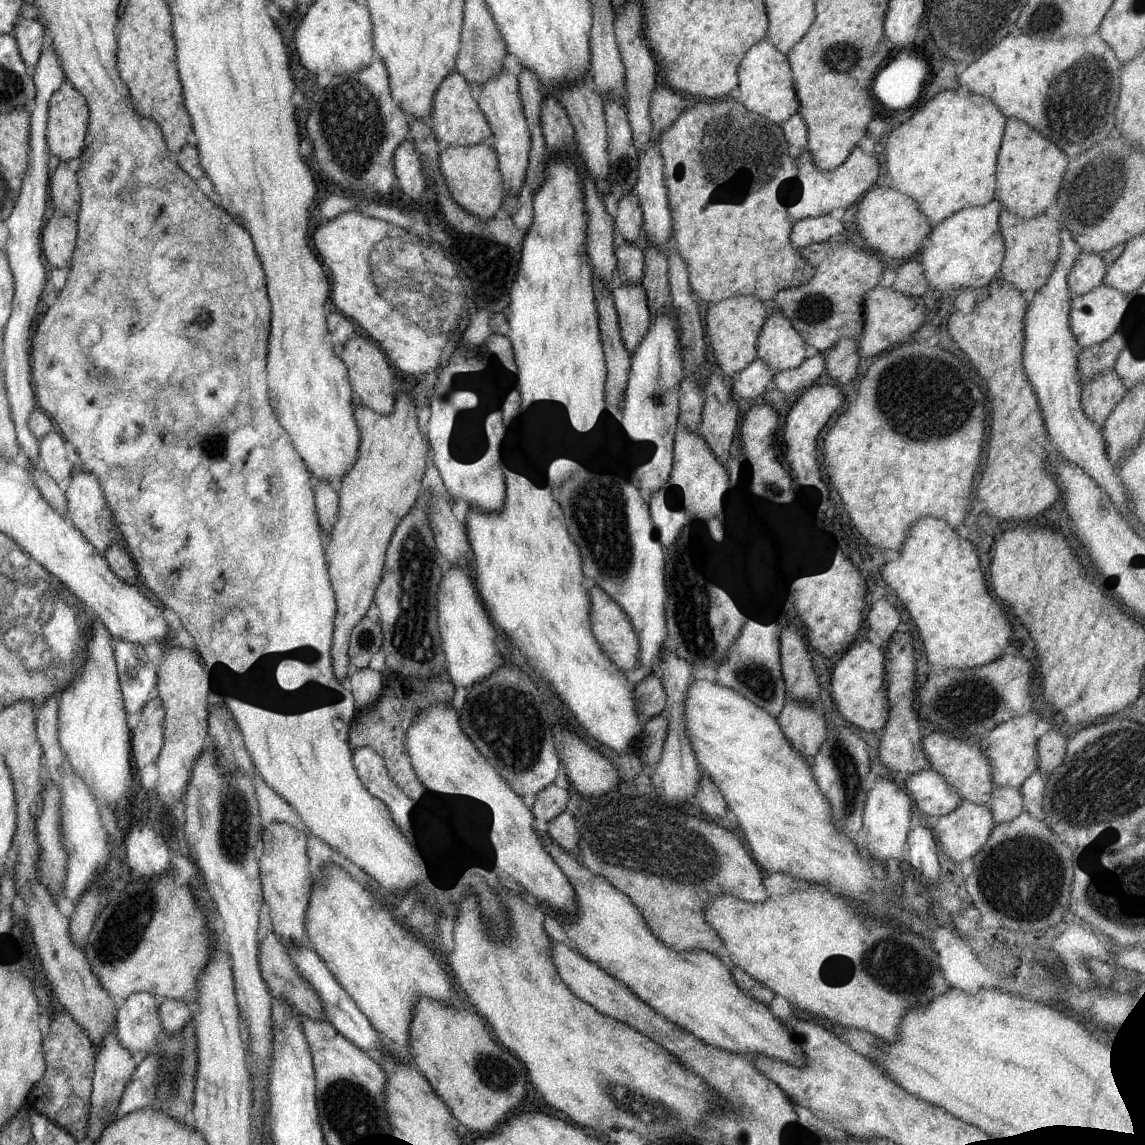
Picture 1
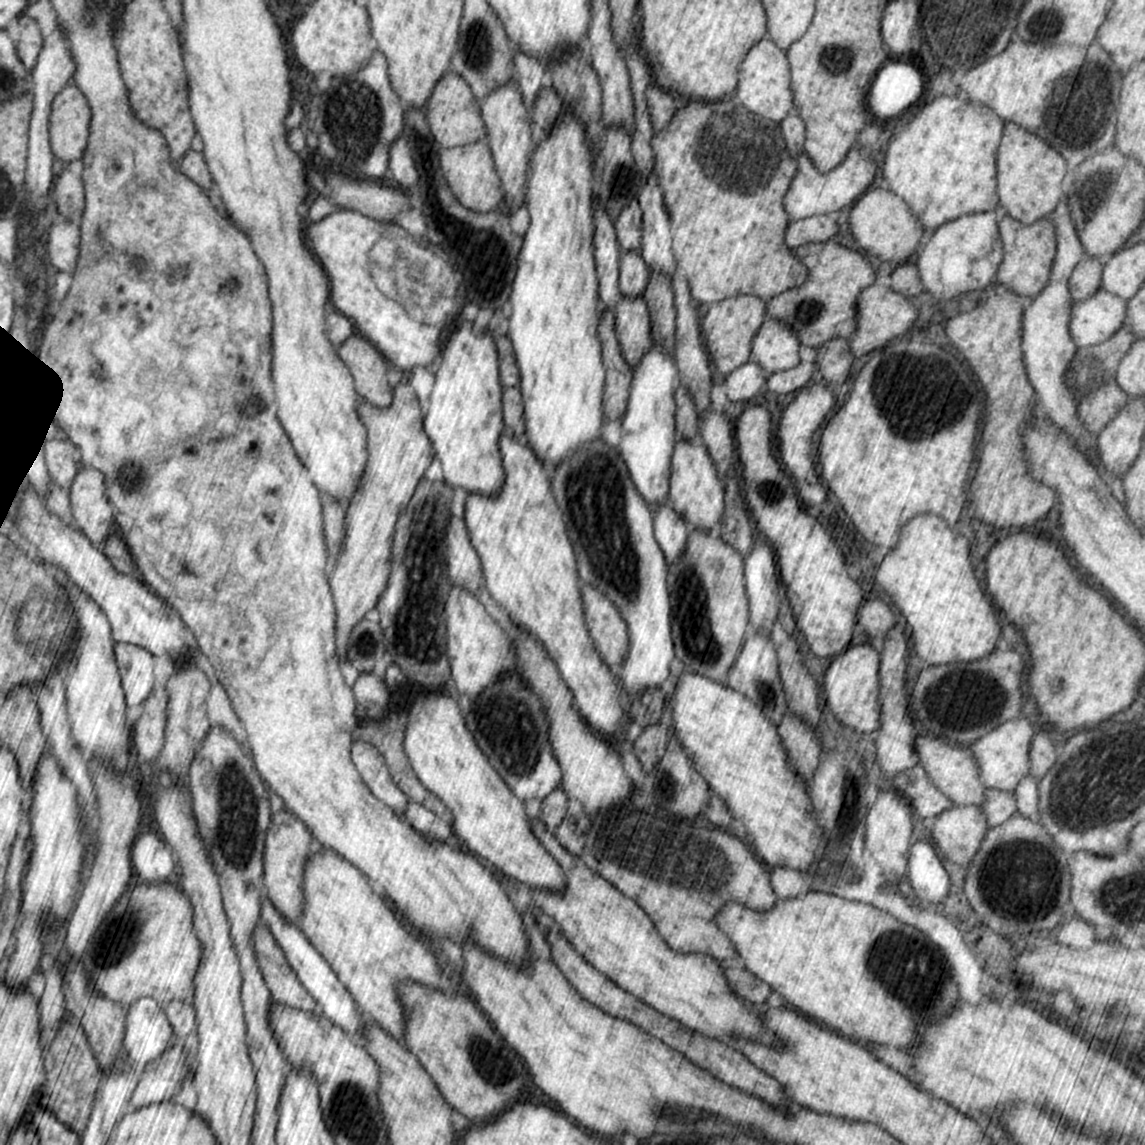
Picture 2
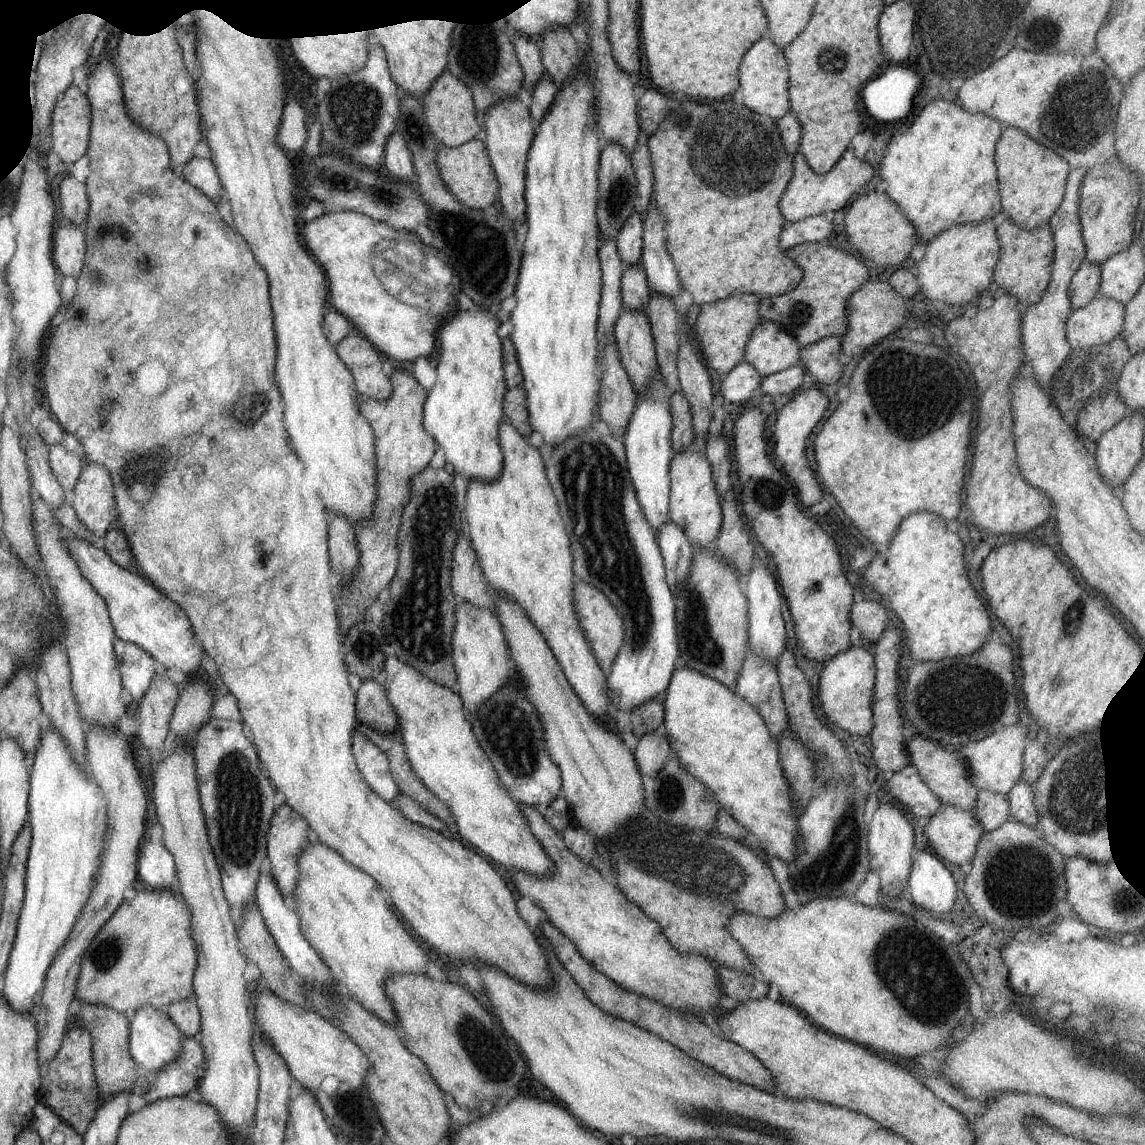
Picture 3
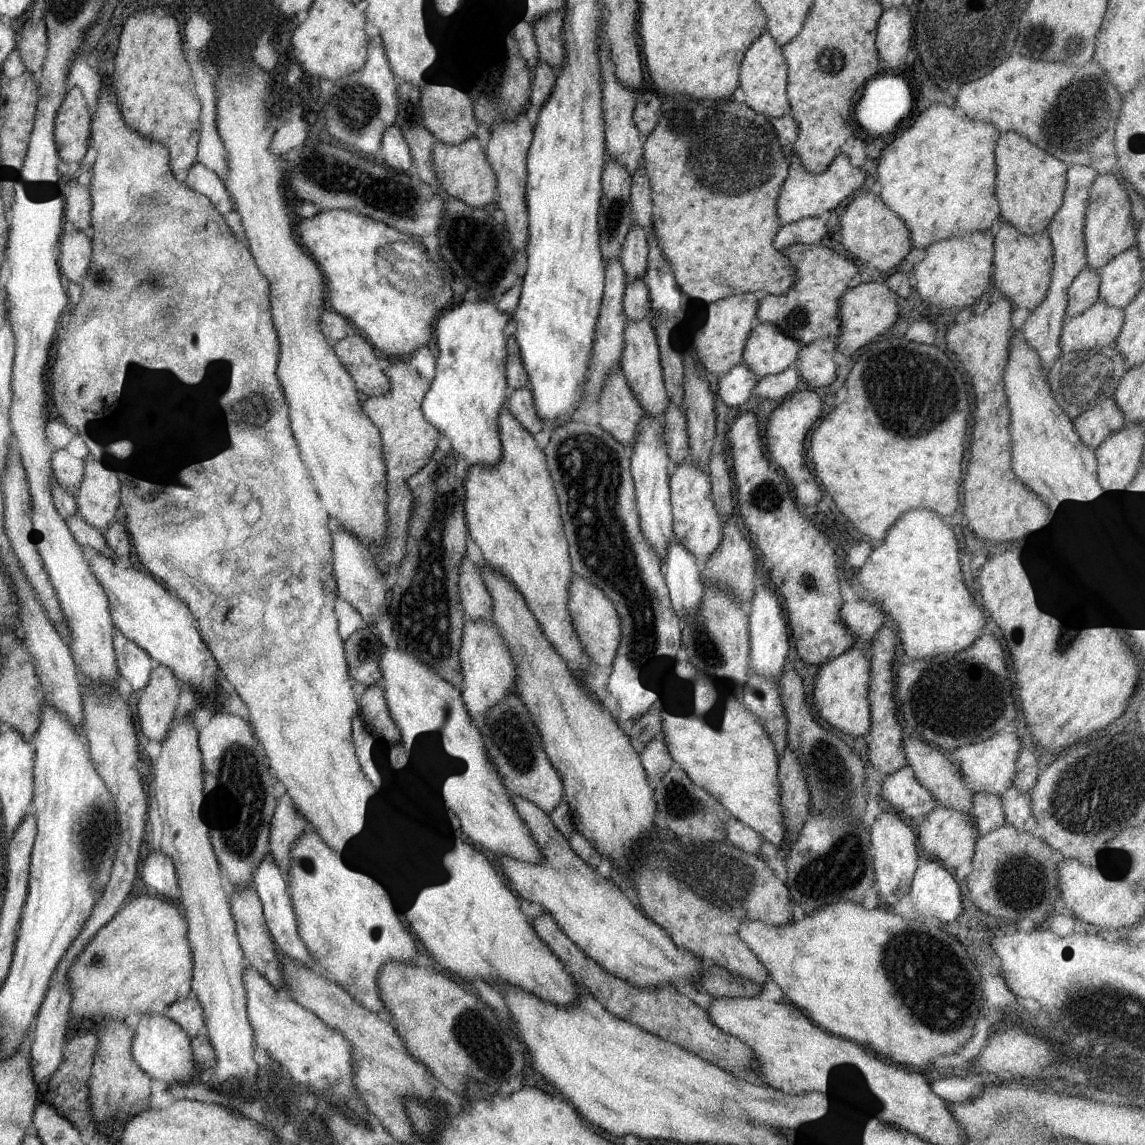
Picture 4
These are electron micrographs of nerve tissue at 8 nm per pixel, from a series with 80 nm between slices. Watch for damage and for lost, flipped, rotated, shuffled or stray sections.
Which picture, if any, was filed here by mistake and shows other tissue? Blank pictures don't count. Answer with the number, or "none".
none

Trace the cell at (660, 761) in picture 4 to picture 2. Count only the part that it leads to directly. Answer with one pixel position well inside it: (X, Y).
(650, 748)

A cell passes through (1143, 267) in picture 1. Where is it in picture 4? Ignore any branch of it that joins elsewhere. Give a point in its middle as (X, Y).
(1122, 279)

